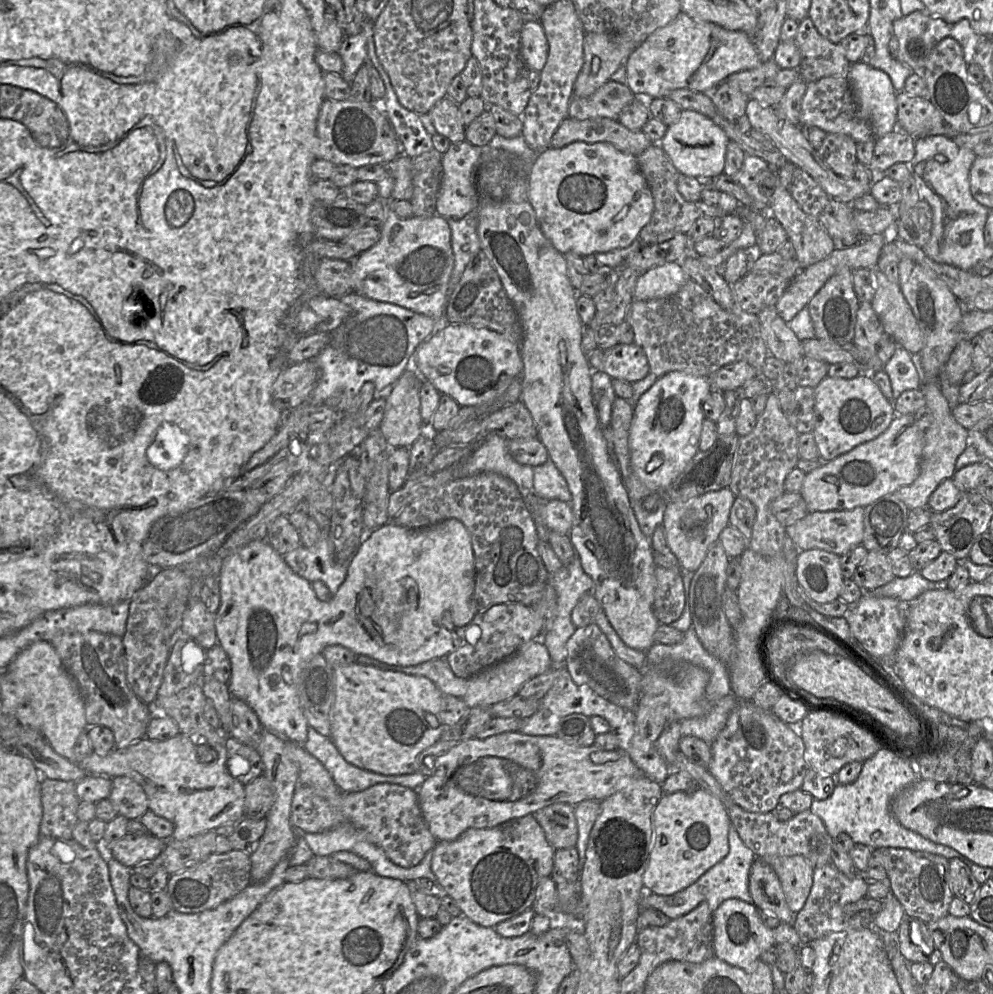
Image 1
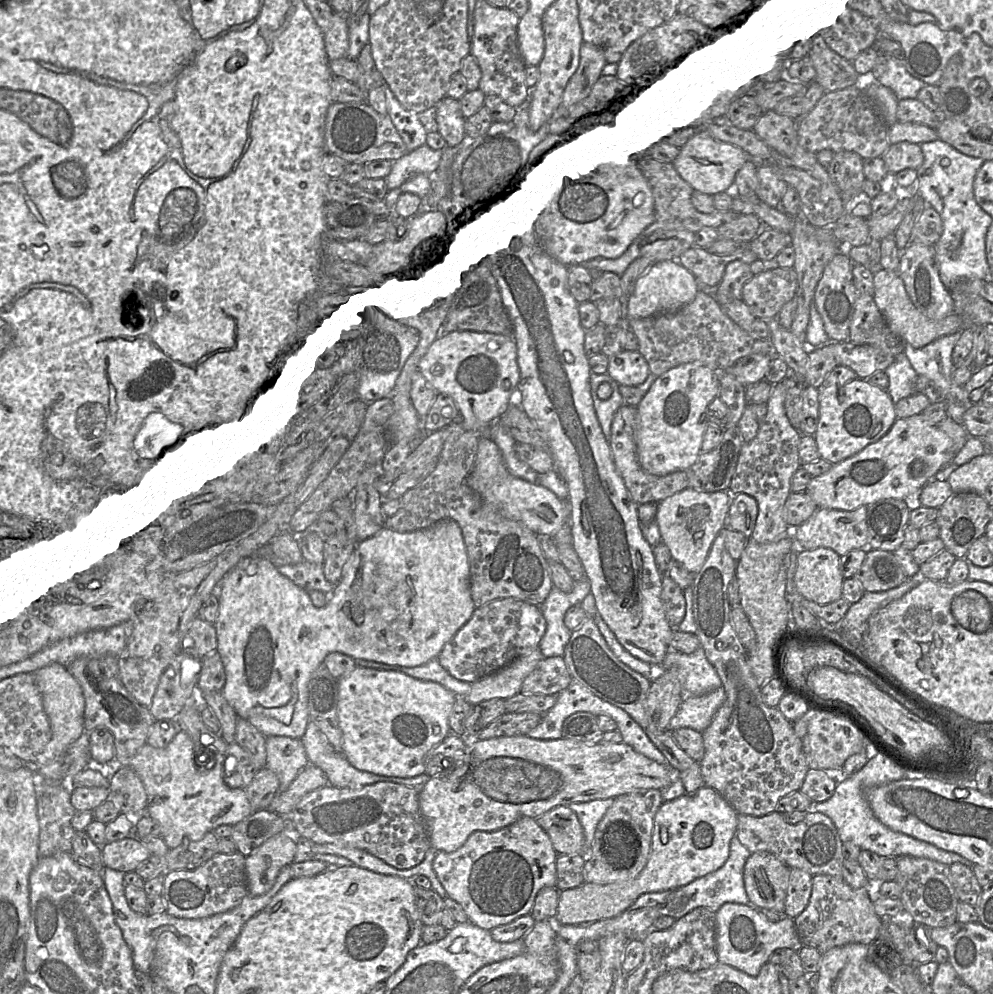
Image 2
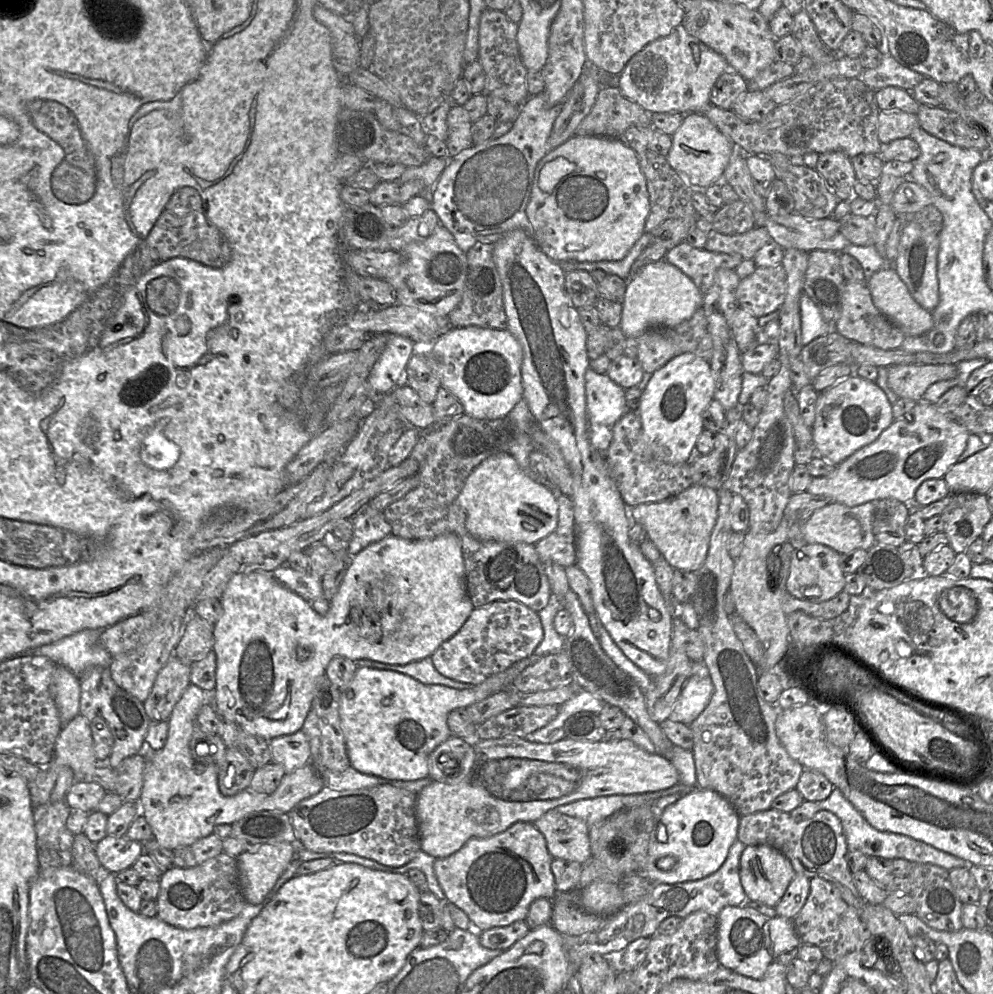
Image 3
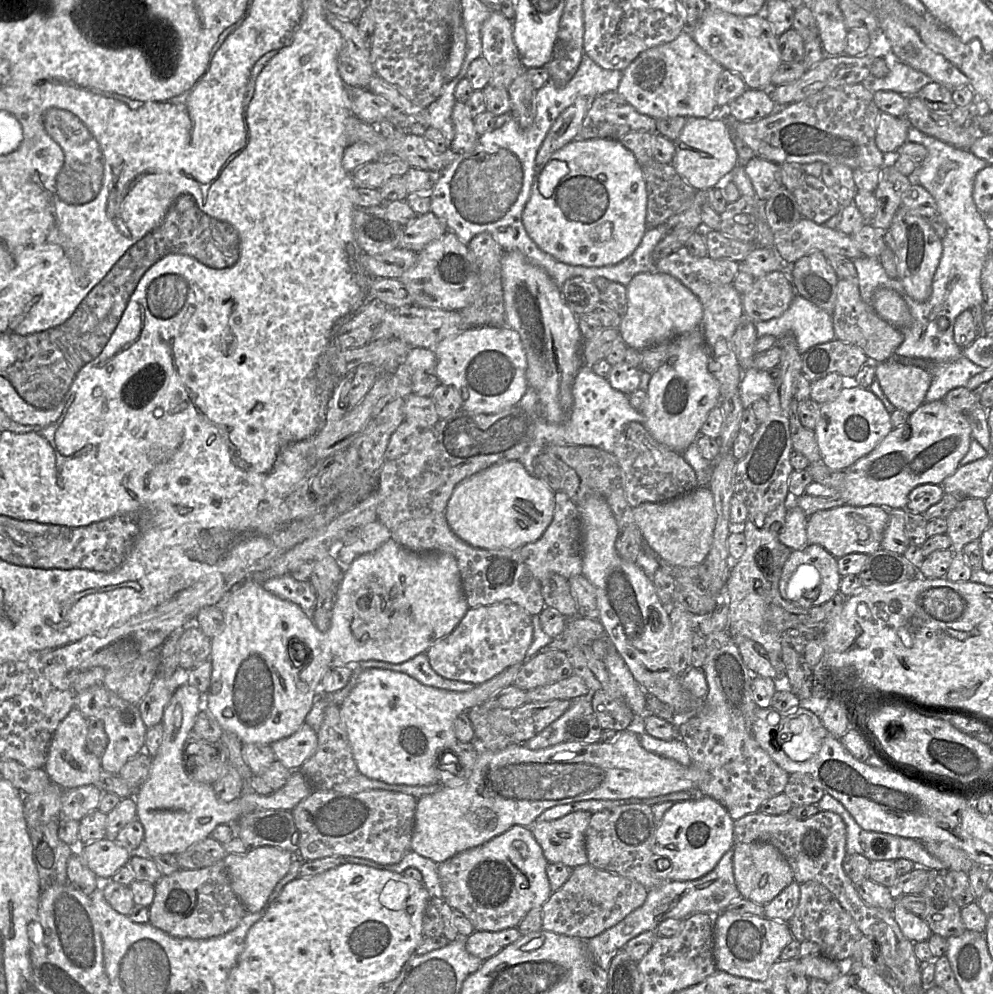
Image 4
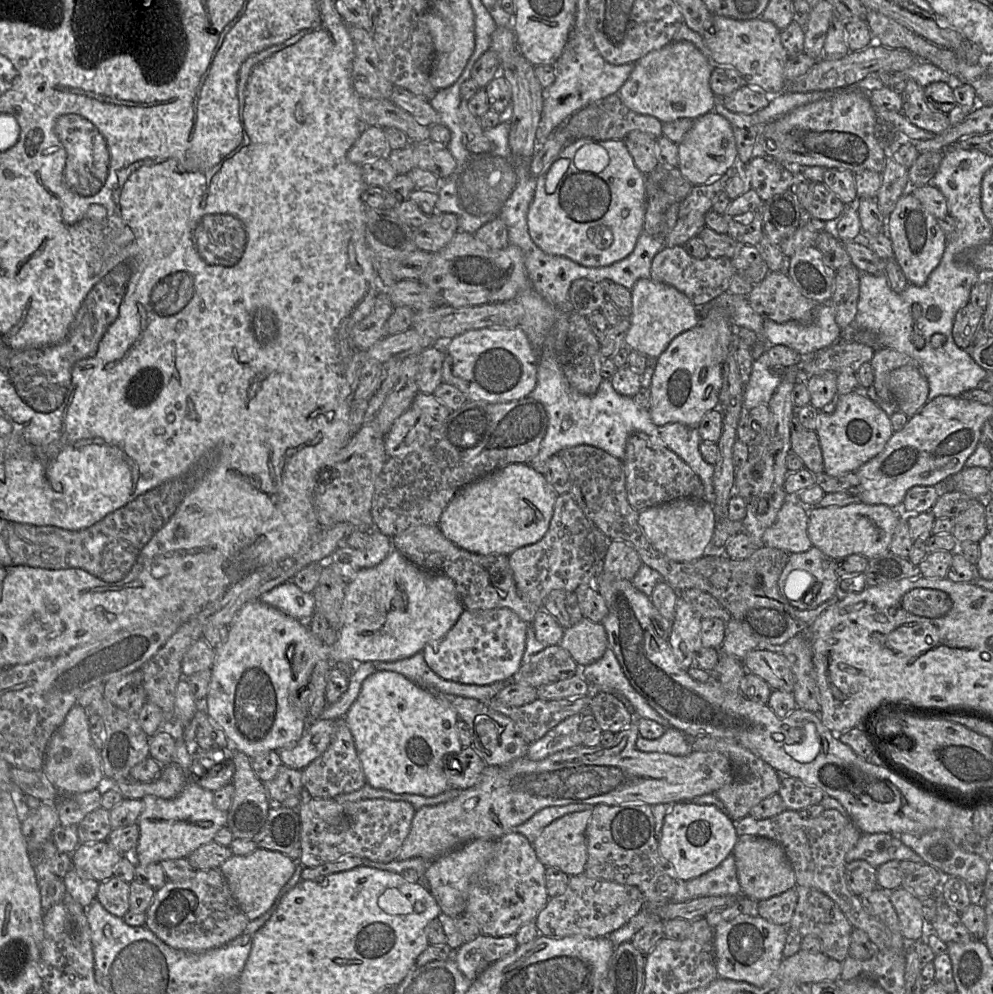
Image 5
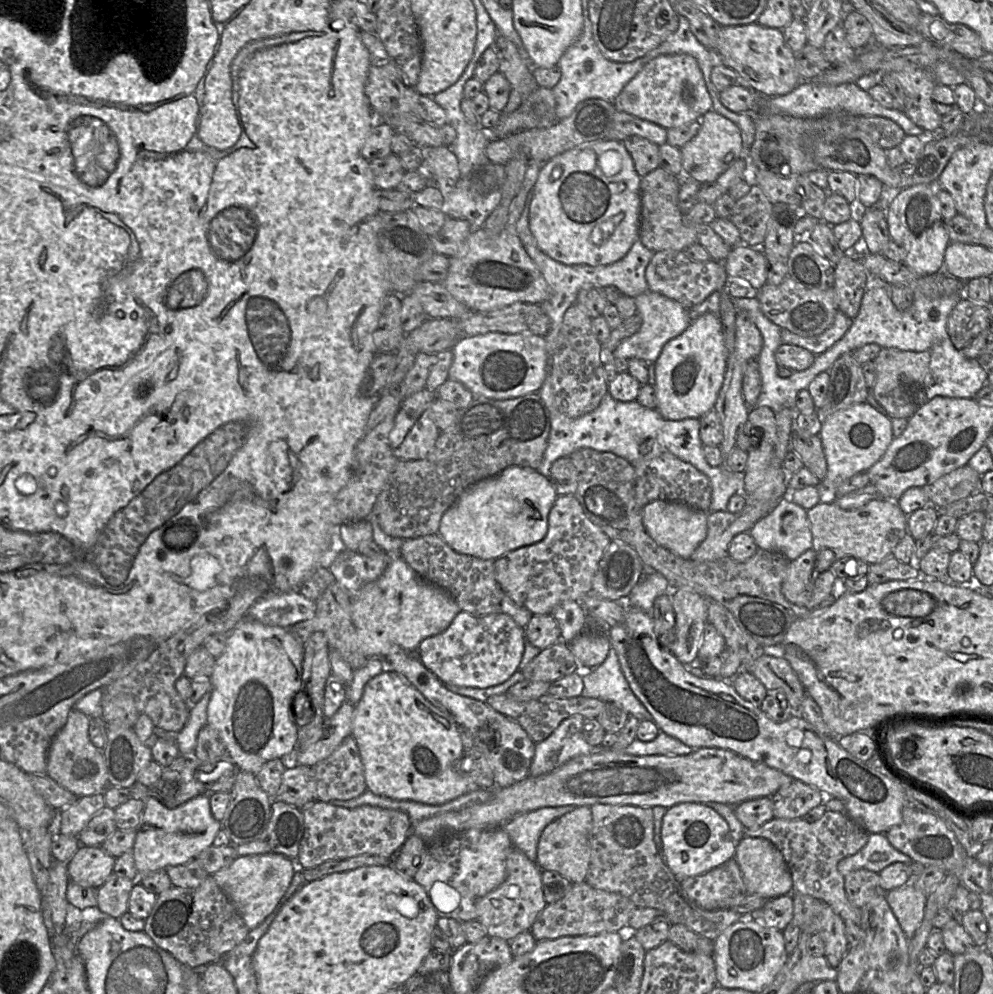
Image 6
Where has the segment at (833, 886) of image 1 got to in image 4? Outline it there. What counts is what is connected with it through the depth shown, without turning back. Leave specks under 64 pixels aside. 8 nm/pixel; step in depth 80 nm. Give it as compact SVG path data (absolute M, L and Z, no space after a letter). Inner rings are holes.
M806 881L800 884L798 906L788 921L789 929L799 942L811 941L819 945L820 954L844 961L851 957L856 942L863 935L851 915L840 905L835 896L822 884Z

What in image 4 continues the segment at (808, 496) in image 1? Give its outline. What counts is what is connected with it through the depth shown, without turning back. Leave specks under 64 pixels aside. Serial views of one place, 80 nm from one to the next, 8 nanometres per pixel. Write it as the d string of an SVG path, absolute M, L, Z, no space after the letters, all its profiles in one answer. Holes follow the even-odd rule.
M942 400L923 403L908 415L907 421L893 428L867 455L845 471L845 477L837 488L812 481L805 494L833 496L839 494L845 504L855 507L869 505L905 509L908 495L922 484L941 485L942 480L953 474L961 459L969 450L971 428L963 411L953 409Z

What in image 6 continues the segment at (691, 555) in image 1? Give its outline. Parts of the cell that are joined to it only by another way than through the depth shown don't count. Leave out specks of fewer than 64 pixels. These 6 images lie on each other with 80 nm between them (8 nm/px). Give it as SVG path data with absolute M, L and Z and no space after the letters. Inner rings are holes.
M653 501L643 508L643 525L648 535L660 546L689 559L706 538L708 513L692 509L681 502Z

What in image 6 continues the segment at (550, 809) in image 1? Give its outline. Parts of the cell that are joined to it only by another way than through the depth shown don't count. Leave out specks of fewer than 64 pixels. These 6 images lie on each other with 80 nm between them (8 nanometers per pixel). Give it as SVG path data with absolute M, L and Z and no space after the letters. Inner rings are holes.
M577 806L551 822L543 830L537 847L537 865L544 871L556 871L574 883L586 881L590 864L589 837L592 830L591 806Z

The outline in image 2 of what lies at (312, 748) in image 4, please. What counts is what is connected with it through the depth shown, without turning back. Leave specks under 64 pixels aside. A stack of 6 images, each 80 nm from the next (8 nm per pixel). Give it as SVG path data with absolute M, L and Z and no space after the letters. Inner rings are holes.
M287 736L266 737L266 766L279 779L279 791L285 791L299 772L309 764L301 739Z

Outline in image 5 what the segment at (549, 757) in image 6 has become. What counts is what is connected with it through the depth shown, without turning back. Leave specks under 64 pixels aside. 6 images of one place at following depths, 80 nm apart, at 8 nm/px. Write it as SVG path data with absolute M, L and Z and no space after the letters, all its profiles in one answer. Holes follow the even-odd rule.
M575 714L560 722L541 739L529 745L526 757L540 761L556 752L582 745L578 730L582 718L582 714Z

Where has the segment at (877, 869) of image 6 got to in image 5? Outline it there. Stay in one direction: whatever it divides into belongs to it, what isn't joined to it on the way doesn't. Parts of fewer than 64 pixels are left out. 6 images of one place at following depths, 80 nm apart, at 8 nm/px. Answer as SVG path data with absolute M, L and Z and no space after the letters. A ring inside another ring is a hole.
M861 833L856 845L845 856L846 864L854 860L864 860L876 869L891 860L923 863L919 855L900 841L898 835L889 833Z

